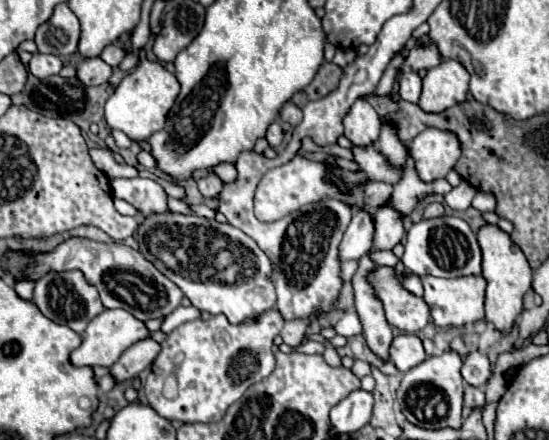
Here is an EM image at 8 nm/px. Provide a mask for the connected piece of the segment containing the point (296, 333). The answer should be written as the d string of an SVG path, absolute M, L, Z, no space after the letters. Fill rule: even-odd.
M292 320L292 322L286 322L282 332L280 332L284 344L288 344L290 348L300 346L302 340L304 340L304 334L310 330L310 324L312 324L312 320Z

